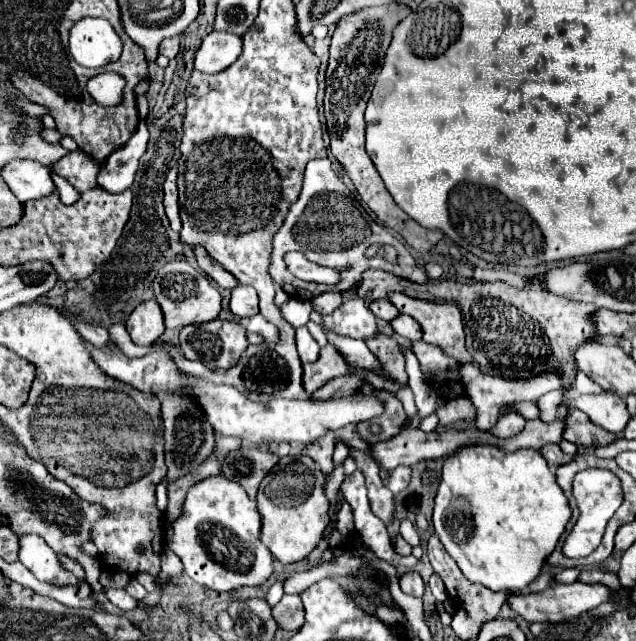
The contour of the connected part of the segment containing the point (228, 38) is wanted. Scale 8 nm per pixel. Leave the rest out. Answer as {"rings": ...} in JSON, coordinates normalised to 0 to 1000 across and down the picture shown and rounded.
{"rings":[[[333,48],[321,58],[308,83],[308,108],[314,114],[346,114],[362,105],[381,83],[381,61],[355,48]]]}

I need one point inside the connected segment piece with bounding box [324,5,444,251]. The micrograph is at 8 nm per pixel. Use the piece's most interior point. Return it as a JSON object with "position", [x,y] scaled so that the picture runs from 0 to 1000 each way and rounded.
{"position":[564,61]}

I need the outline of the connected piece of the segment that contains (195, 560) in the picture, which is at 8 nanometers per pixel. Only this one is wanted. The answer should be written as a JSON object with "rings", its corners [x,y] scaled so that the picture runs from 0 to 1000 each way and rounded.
{"rings":[[[340,741],[305,754],[270,825],[274,844],[267,856],[283,869],[289,891],[333,922],[399,916],[415,910],[428,894],[431,872],[409,847],[410,803],[403,782],[392,778],[371,747]]]}

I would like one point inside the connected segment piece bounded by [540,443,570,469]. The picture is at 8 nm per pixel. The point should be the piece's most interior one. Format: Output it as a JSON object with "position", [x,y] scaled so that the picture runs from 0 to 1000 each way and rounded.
{"position":[868,707]}

